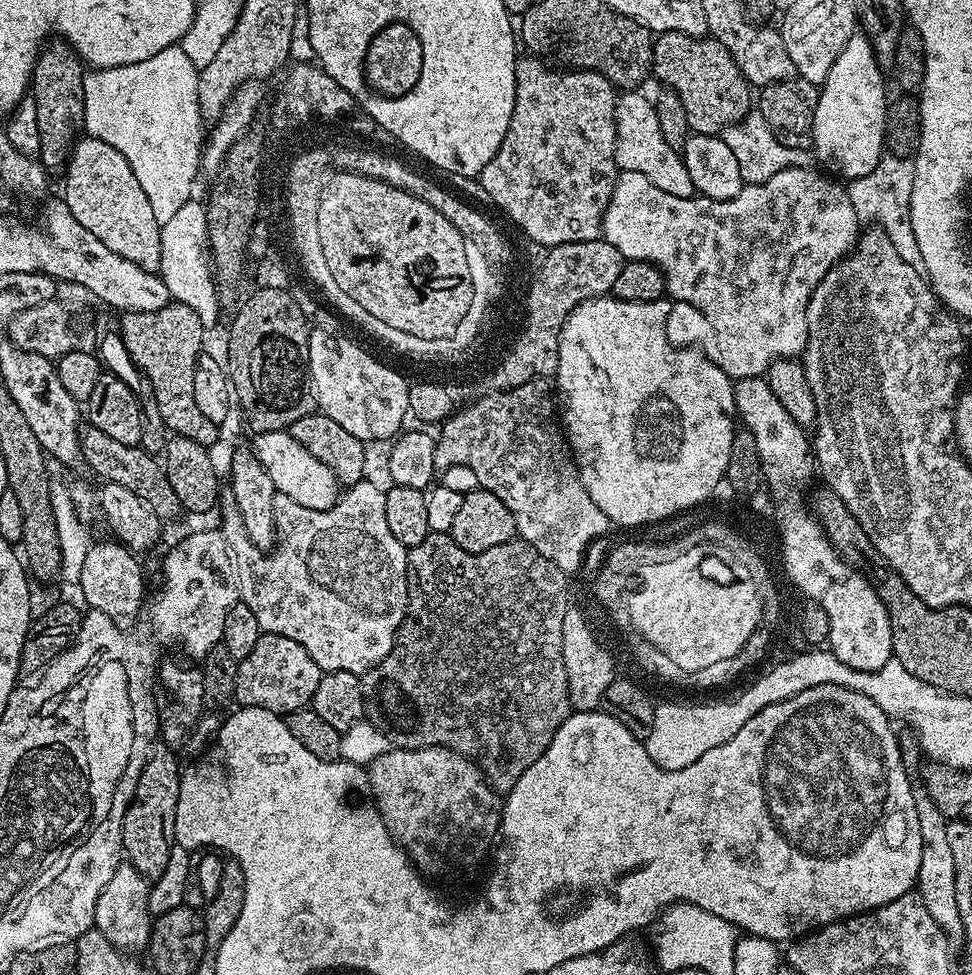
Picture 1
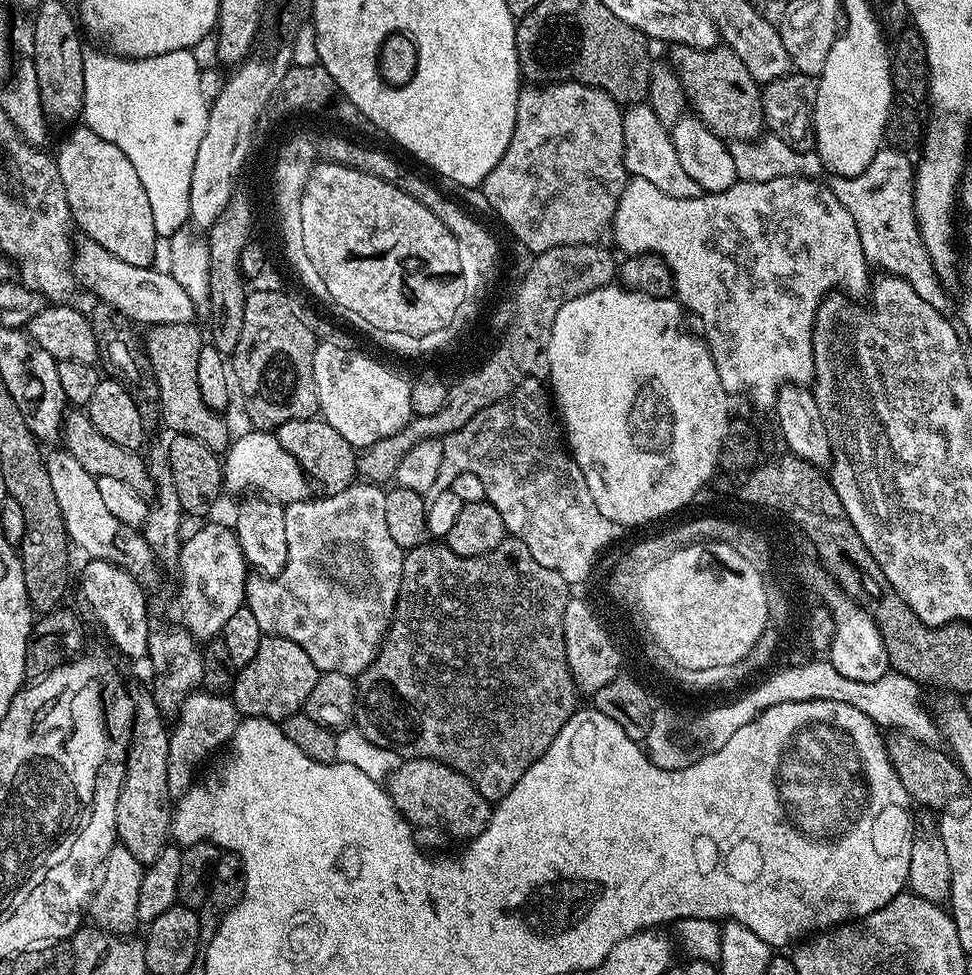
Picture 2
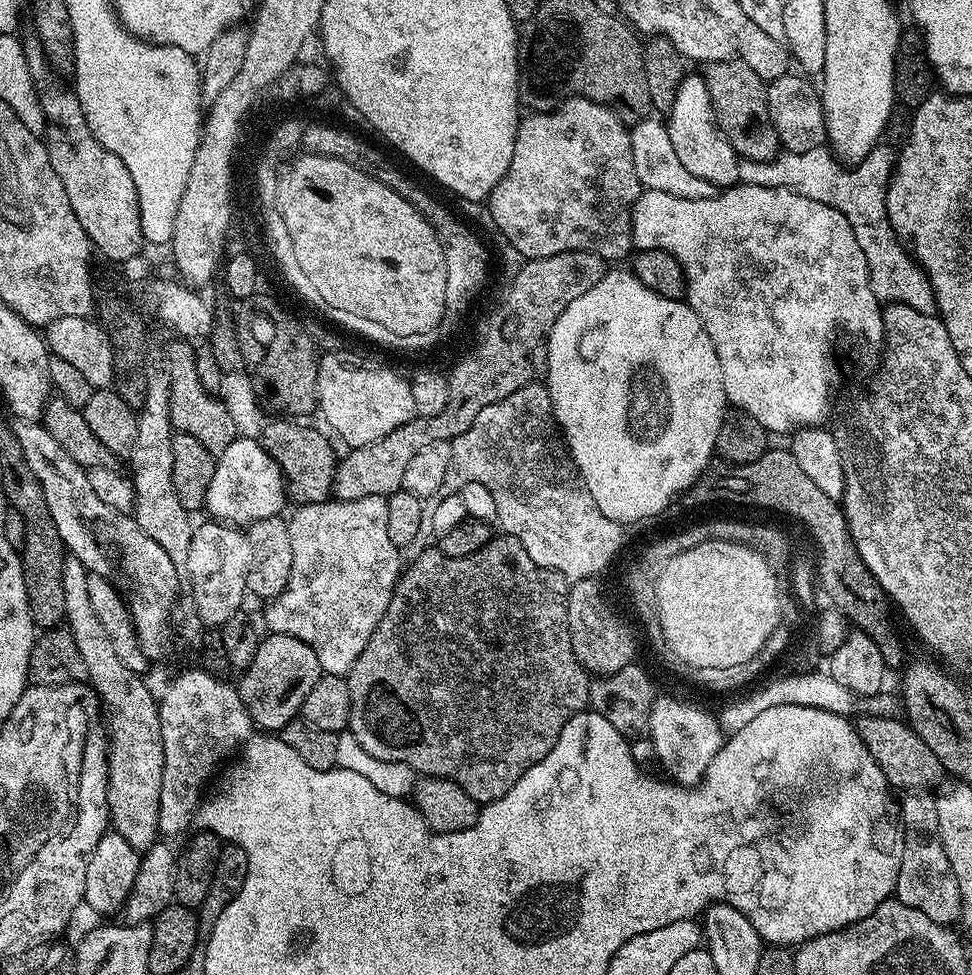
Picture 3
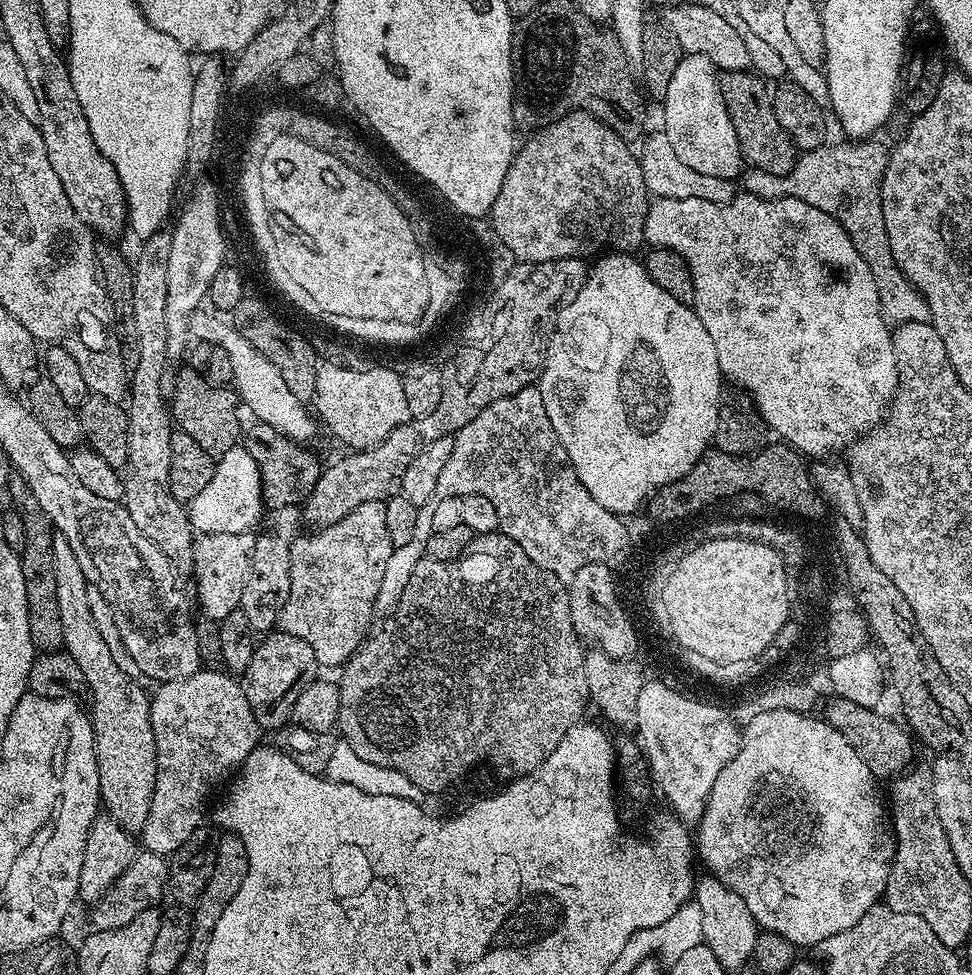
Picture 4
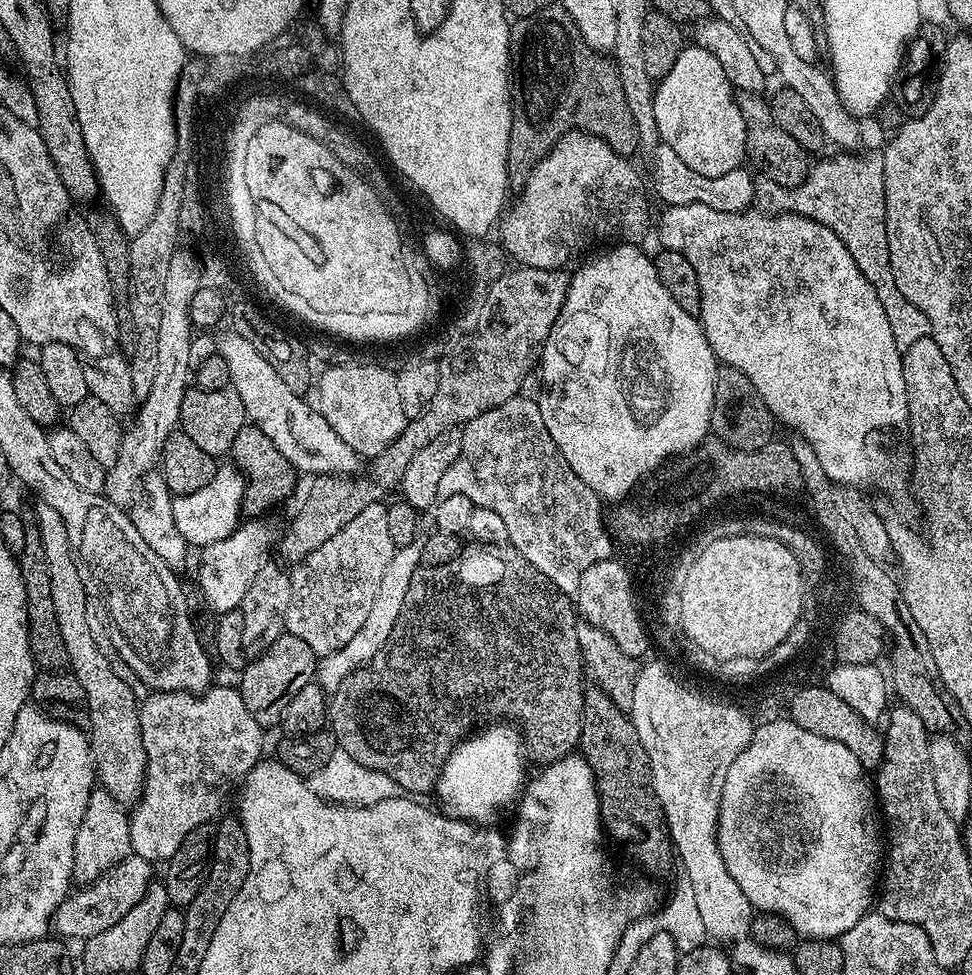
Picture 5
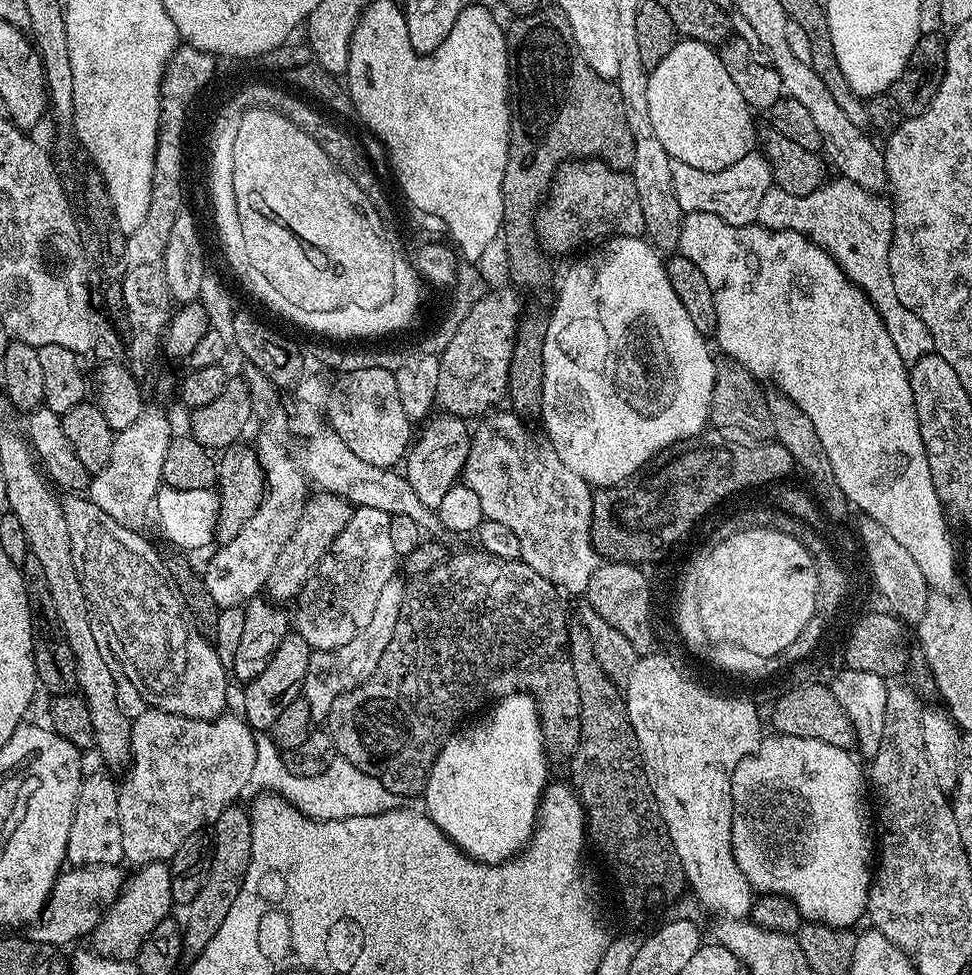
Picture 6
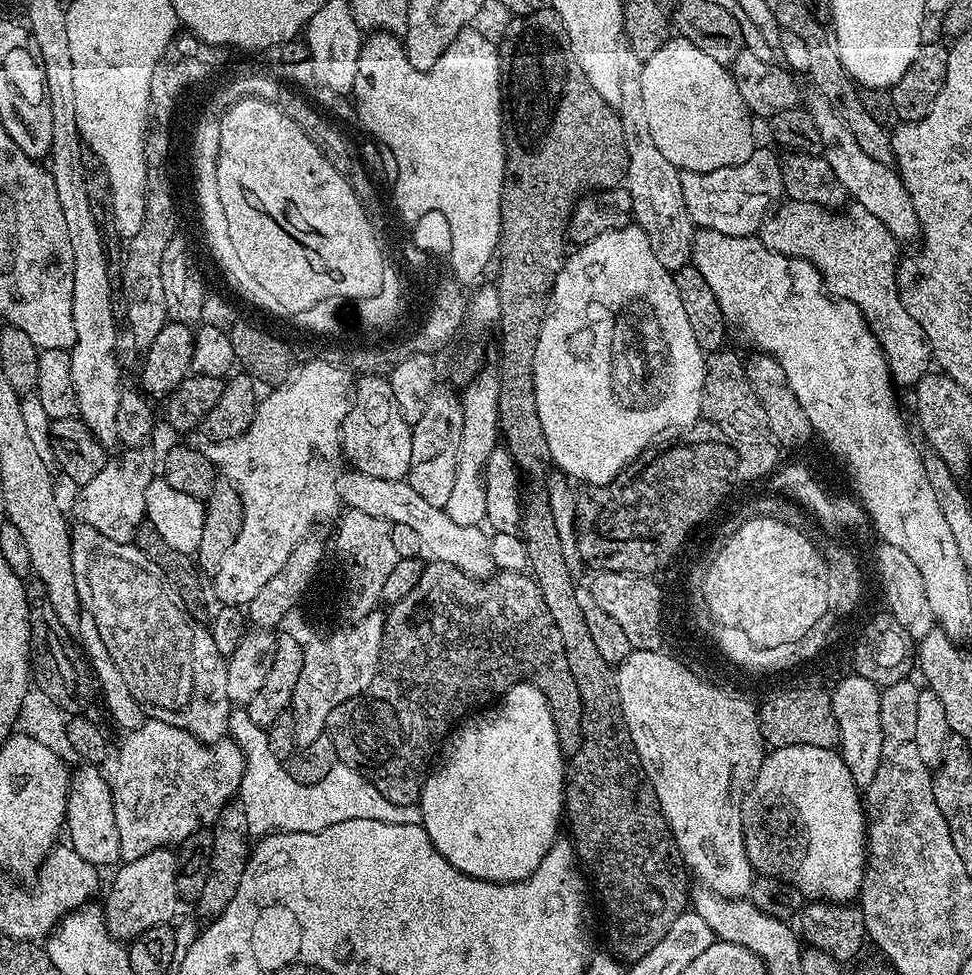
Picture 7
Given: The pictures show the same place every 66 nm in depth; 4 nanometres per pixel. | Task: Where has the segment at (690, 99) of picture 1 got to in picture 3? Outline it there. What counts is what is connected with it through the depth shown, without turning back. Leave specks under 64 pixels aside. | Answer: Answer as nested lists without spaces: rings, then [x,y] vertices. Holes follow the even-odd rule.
[[[739,58],[703,65],[702,75],[716,112],[716,125],[724,131],[724,137],[736,155],[741,160],[756,162],[766,162],[779,156],[782,149],[778,130],[774,130],[774,122],[770,122],[766,81]]]

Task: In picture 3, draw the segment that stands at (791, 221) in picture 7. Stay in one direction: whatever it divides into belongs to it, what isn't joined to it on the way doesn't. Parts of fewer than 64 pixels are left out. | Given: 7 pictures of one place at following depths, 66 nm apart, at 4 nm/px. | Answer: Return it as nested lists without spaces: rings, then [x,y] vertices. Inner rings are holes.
[[[884,142],[872,148],[864,160],[851,166],[837,160],[827,147],[804,153],[781,151],[779,156],[766,162],[741,160],[738,166],[739,183],[793,188],[795,192],[804,192],[808,198],[814,198],[826,206],[834,206],[844,215],[846,222],[850,222],[854,238],[858,238],[858,246],[862,246],[866,254],[870,286],[880,301],[885,305],[905,304],[919,312],[935,313],[936,296],[928,275],[892,231],[886,214],[886,194],[896,157],[897,153]]]

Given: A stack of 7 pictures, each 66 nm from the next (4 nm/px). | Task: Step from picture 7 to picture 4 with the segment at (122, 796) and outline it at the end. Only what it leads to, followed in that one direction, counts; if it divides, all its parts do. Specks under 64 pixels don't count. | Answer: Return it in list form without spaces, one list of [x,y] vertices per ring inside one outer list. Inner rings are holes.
[[[201,668],[189,678],[165,680],[157,688],[149,699],[156,752],[155,788],[140,842],[147,851],[170,856],[196,828],[201,827],[206,802],[214,785],[228,774],[233,775],[246,757],[259,747],[262,729],[250,709],[243,685],[225,671]]]

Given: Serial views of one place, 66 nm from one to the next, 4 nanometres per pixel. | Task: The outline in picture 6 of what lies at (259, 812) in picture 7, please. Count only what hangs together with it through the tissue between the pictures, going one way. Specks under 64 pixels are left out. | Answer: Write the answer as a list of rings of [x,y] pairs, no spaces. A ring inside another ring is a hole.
[[[271,735],[256,736],[257,758],[254,772],[250,776],[248,788],[256,794],[279,794],[287,803],[292,804],[299,812],[311,820],[345,820],[355,816],[373,816],[394,810],[398,806],[398,798],[378,778],[370,778],[370,774],[362,774],[358,766],[337,758],[317,776],[295,776],[286,770],[281,753],[272,742]]]

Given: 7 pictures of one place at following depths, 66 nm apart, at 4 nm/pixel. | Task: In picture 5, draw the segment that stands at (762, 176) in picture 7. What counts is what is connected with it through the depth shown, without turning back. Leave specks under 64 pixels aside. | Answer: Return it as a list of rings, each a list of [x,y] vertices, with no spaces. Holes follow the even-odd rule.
[[[663,142],[655,145],[656,151],[656,192],[668,206],[690,206],[701,204],[710,206],[710,210],[719,212],[747,212],[753,207],[756,198],[756,180],[747,172],[747,167],[741,166],[730,170],[730,174],[707,176],[698,174],[698,170],[690,170],[670,146]]]

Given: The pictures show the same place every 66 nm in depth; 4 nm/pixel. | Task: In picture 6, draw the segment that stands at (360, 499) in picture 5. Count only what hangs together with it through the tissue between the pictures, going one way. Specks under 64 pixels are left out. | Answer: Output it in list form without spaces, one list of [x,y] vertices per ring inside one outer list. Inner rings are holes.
[[[323,490],[317,491],[305,503],[290,542],[286,542],[286,546],[282,548],[282,554],[278,554],[278,562],[274,562],[274,570],[270,570],[270,578],[266,585],[266,596],[268,592],[269,601],[295,601],[312,573],[316,571],[316,567],[322,562],[324,555],[330,550],[334,538],[338,538],[338,534],[342,534],[342,530],[346,530],[346,522],[350,522],[353,511],[353,505],[349,504],[347,500]]]

